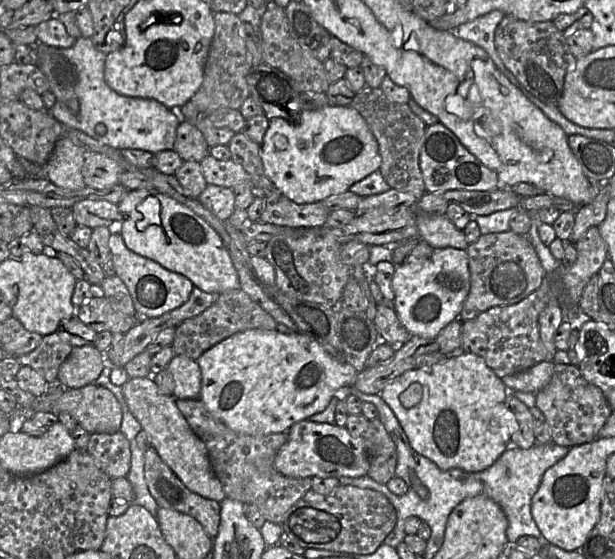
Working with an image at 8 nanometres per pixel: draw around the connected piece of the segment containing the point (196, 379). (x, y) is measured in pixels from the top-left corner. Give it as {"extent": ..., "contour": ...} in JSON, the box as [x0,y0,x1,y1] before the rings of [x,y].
{"extent":[167,355,202,399],"contour":[[[176,355],[170,361],[167,370],[172,374],[175,399],[199,399],[202,375],[197,360],[184,355]]]}

